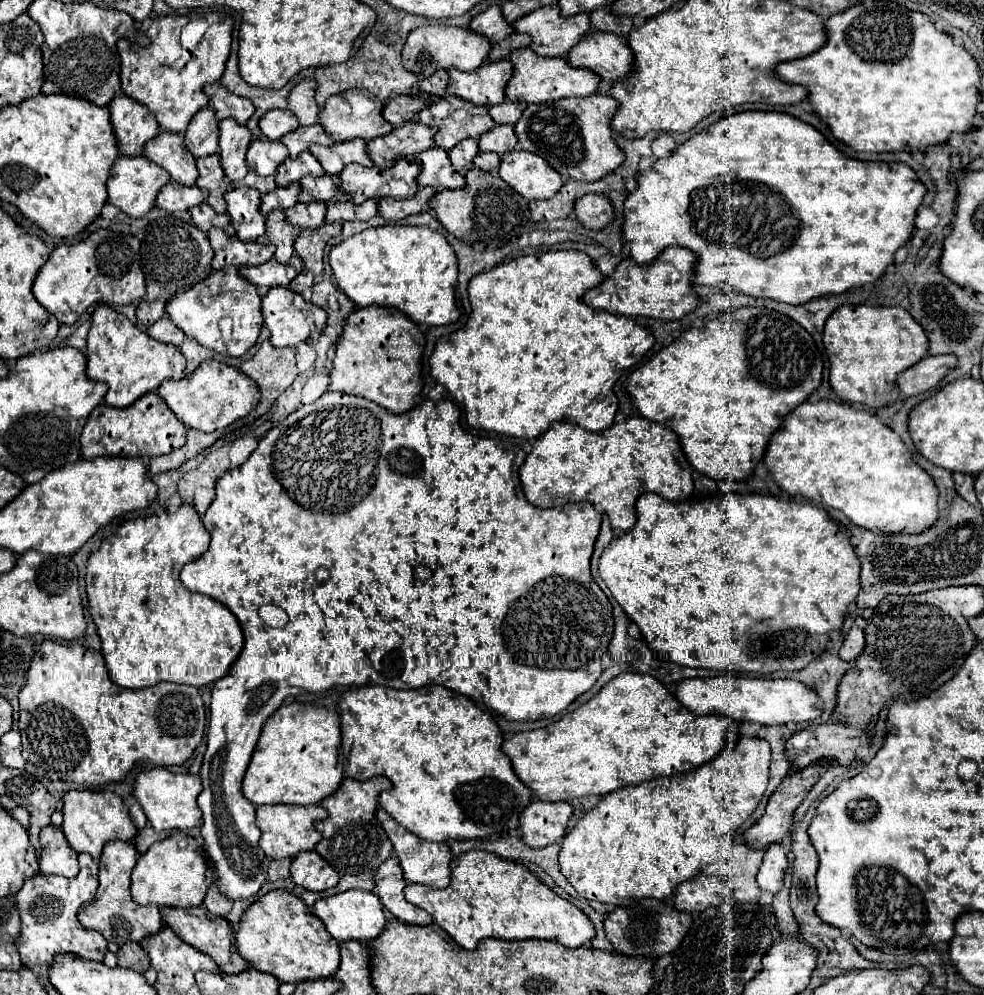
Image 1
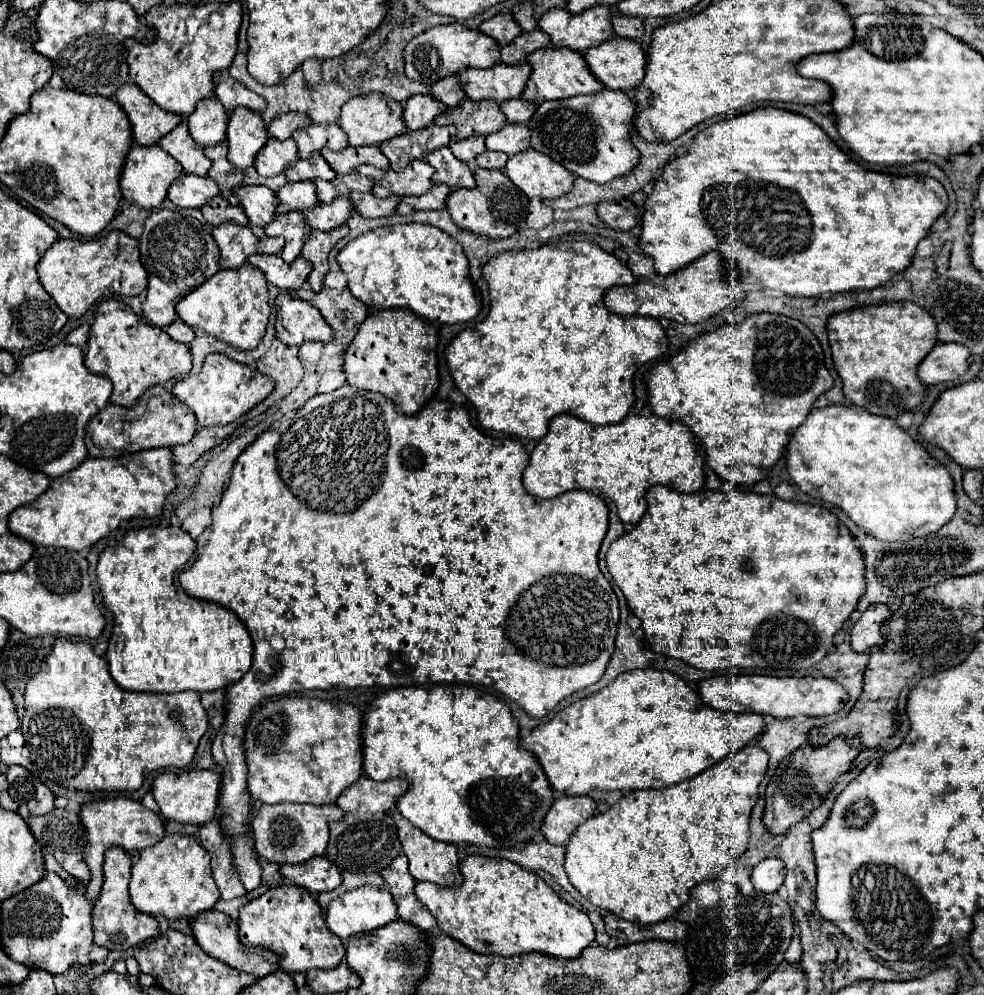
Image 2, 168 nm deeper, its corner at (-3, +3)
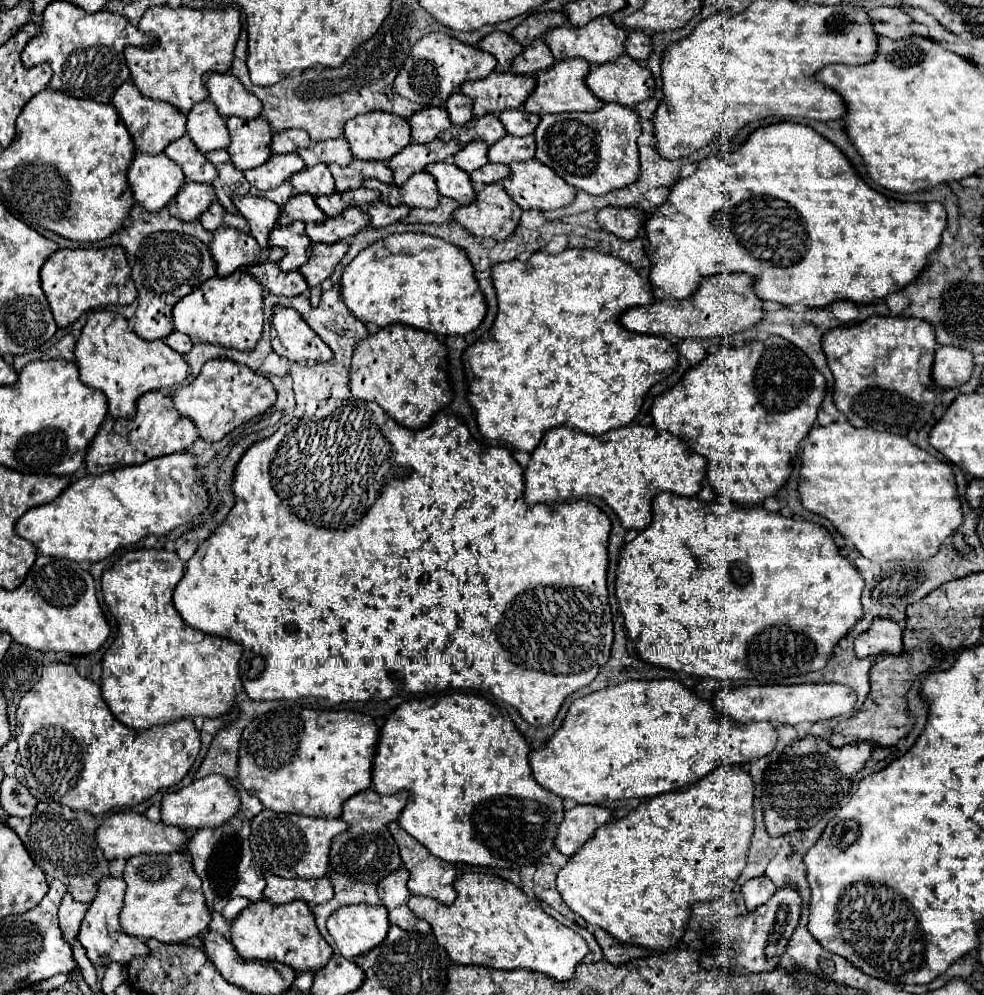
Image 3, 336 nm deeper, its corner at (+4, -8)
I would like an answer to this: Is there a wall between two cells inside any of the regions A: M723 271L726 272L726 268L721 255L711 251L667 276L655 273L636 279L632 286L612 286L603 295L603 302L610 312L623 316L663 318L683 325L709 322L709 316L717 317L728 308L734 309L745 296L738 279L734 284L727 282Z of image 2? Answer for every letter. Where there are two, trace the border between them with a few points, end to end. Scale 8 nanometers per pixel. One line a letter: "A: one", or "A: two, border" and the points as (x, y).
A: one

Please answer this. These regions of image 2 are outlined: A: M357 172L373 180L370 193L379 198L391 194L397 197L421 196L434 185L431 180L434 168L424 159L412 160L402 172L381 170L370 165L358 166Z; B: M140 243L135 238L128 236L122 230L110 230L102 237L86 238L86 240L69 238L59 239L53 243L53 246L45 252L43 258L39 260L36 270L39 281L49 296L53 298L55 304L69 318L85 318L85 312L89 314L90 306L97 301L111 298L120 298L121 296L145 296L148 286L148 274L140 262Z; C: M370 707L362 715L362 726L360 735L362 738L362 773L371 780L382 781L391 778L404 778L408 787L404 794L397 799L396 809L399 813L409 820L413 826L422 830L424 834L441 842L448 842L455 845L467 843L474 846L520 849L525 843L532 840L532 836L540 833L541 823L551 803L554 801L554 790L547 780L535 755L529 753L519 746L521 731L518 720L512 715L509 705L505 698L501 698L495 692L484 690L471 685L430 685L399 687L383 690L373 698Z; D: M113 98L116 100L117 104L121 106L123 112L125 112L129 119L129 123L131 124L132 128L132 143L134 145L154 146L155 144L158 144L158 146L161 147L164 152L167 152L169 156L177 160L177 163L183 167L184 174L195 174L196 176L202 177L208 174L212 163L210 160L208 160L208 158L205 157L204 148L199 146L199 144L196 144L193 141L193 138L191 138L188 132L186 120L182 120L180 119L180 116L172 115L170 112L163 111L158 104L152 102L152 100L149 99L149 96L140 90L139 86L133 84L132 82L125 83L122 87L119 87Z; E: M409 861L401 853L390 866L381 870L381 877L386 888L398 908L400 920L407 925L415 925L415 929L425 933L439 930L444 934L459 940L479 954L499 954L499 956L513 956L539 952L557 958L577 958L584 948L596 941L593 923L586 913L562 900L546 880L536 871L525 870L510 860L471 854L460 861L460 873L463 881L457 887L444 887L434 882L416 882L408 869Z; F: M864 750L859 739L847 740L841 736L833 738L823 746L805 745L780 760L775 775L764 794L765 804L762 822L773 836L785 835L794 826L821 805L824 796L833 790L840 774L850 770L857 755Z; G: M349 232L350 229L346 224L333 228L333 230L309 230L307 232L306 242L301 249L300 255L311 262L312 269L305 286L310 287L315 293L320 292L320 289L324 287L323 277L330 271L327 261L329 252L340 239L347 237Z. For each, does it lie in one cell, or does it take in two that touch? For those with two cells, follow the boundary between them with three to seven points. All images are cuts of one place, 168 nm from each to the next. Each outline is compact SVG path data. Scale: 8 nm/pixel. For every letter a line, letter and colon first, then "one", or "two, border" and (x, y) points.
A: one
B: one
C: one
D: two, border (182, 121), (168, 131), (158, 143)
E: two, border (416, 882), (413, 887), (414, 895), (436, 919), (437, 929)
F: one
G: one

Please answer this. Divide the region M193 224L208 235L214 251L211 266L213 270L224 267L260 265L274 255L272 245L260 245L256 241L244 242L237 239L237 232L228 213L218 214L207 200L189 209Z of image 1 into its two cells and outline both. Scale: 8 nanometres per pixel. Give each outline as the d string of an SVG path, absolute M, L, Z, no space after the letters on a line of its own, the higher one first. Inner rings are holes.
M204 200L200 205L192 207L192 209L189 209L189 212L193 224L196 224L196 227L206 234L213 228L223 229L225 233L230 236L235 236L237 234L232 226L231 218L229 218L228 213L216 213L216 211L208 205L207 200Z
M220 228L211 229L207 235L214 251L211 266L216 271L230 266L239 268L260 265L275 253L272 245L260 245L256 241L244 242Z

